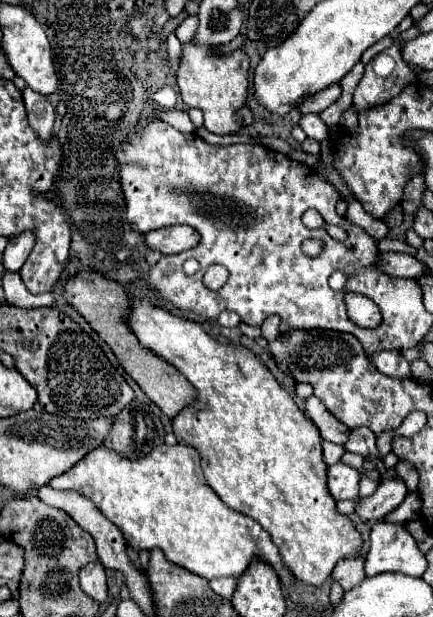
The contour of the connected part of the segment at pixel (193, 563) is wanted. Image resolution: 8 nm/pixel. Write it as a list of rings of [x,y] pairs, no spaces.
[[[162,444],[160,448],[152,450],[152,454],[130,462],[128,458],[116,454],[114,450],[100,446],[100,448],[92,450],[86,458],[82,458],[76,466],[72,466],[68,472],[52,478],[50,484],[56,490],[76,490],[76,492],[84,494],[86,498],[90,498],[98,506],[98,510],[122,530],[126,542],[130,546],[134,546],[136,552],[160,548],[160,550],[164,550],[164,556],[170,562],[174,562],[176,566],[184,566],[188,572],[194,572],[206,580],[214,580],[214,578],[222,578],[222,576],[238,578],[244,574],[244,570],[250,566],[250,562],[254,558],[258,558],[276,570],[280,584],[286,592],[294,584],[294,574],[284,564],[270,534],[264,532],[256,524],[256,520],[242,516],[240,512],[228,508],[218,498],[218,494],[206,484],[202,468],[200,468],[200,456],[194,448],[180,446],[180,444],[176,444],[176,446]]]

